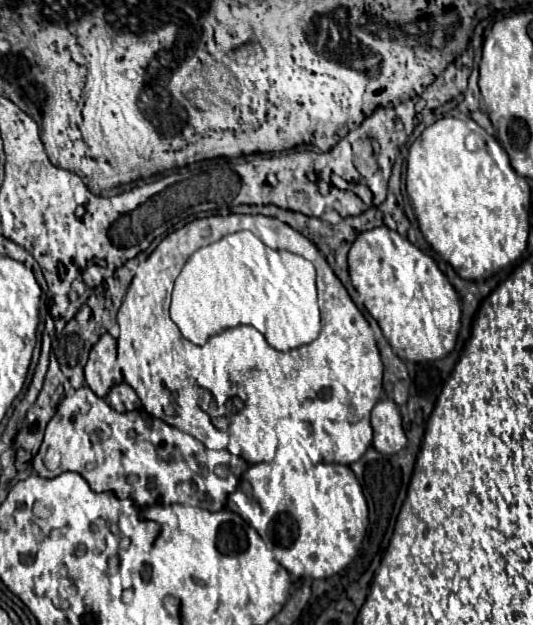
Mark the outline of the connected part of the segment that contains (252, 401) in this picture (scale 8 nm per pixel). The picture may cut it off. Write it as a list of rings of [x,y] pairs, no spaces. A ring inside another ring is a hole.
[[[208,216],[168,234],[148,256],[140,278],[132,280],[118,310],[118,364],[124,380],[136,390],[148,414],[192,434],[206,448],[226,448],[228,426],[230,430],[276,430],[284,440],[298,440],[314,464],[352,464],[372,444],[370,412],[382,392],[382,360],[370,324],[326,258],[306,236],[278,218],[266,216],[270,248],[300,254],[314,264],[322,332],[312,344],[278,352],[266,344],[256,328],[238,326],[198,346],[182,338],[170,320],[168,298],[186,258],[190,258],[194,250],[240,230],[250,230],[262,238],[256,228],[256,216]],[[232,398],[236,400],[234,408]]]

